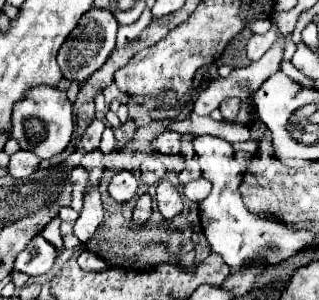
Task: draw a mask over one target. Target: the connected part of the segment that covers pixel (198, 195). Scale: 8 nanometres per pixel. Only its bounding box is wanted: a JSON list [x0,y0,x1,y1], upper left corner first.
[184,178,212,202]

